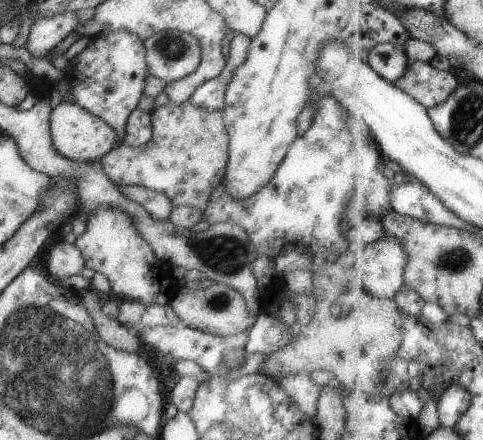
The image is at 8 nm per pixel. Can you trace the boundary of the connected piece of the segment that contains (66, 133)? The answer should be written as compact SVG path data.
M61 102L54 110L51 110L50 132L54 148L62 156L77 163L98 162L115 147L116 138L118 138L111 124L71 102Z

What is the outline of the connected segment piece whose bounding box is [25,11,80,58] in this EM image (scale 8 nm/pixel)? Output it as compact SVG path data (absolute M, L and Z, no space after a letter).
M60 12L54 16L38 18L32 24L25 47L32 56L44 58L70 32L80 24L78 16L73 12Z

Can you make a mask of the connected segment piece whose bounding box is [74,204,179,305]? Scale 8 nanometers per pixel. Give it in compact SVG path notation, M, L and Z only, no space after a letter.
M104 204L94 214L87 215L86 232L76 238L74 246L82 252L86 268L94 272L102 272L110 281L112 286L112 297L118 294L122 298L138 301L142 304L169 304L177 289L178 280L174 278L171 271L173 266L160 262L152 247L134 228L134 218L130 218L122 208L114 208L110 204Z

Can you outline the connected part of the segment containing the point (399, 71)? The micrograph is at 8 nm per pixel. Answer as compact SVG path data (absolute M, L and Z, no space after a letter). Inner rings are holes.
M392 43L379 44L369 53L371 64L388 80L398 82L411 65L407 52Z

